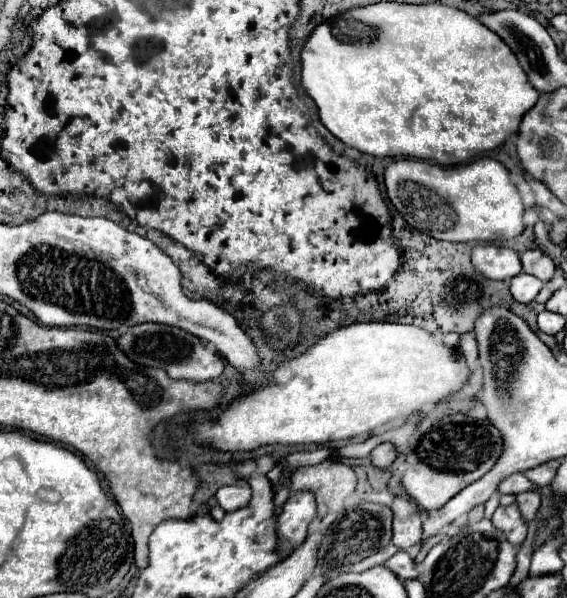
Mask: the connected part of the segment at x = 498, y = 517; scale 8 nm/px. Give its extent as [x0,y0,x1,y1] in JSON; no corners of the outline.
[492,502,528,546]

